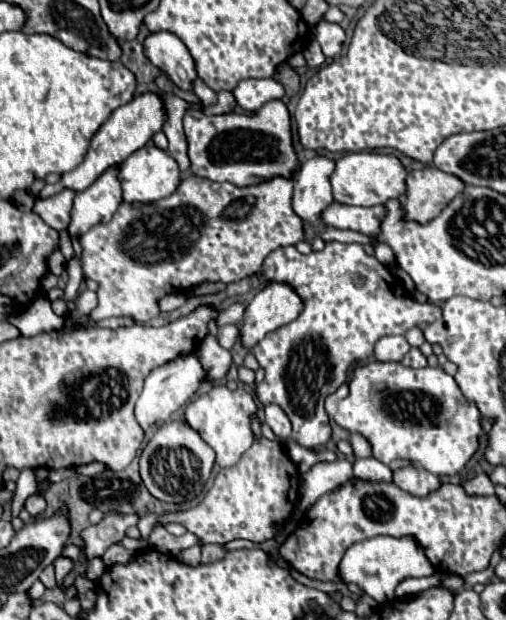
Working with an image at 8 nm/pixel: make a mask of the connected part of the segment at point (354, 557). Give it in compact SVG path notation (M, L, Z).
M373 537L359 541L345 551L341 565L337 567L337 575L347 585L359 585L363 593L373 597L377 603L391 603L395 599L395 587L405 577L431 577L433 567L423 555L423 549L411 537Z

